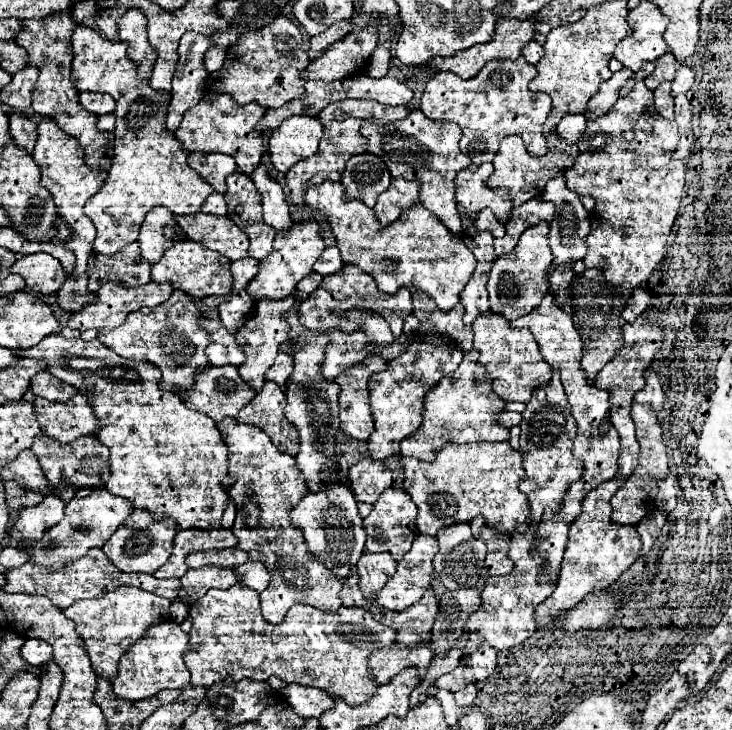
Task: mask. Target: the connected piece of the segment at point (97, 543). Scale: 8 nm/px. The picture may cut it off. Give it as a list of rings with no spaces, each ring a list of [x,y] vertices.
[[[95,489],[91,495],[75,497],[71,503],[67,503],[65,517],[55,527],[49,527],[41,541],[21,543],[19,549],[23,553],[29,553],[29,563],[35,563],[39,567],[47,567],[47,569],[65,567],[75,559],[83,559],[83,555],[87,555],[89,549],[103,547],[107,539],[117,531],[117,527],[125,523],[131,511],[133,511],[133,503],[129,503],[127,499],[111,495],[105,489]]]

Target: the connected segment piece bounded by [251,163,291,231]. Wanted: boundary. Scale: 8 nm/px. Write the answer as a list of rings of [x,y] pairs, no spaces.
[[[259,163],[255,167],[255,171],[251,173],[251,179],[263,197],[263,221],[267,225],[275,227],[277,231],[289,229],[291,227],[289,203],[287,203],[281,183],[269,175],[269,171],[263,163]]]

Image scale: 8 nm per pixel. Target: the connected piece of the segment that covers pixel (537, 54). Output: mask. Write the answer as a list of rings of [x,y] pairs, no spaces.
[[[537,41],[529,43],[529,45],[523,49],[523,57],[525,57],[525,61],[527,61],[527,63],[537,65],[537,63],[539,63],[539,59],[543,57],[543,45],[539,45]]]

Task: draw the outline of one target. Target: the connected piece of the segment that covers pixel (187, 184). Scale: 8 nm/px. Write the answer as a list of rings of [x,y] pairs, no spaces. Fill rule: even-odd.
[[[75,27],[73,37],[73,65],[71,65],[71,81],[77,91],[105,91],[109,93],[115,101],[115,157],[113,165],[109,169],[109,175],[103,183],[103,189],[99,189],[87,203],[85,203],[85,213],[97,227],[97,237],[93,241],[93,251],[99,255],[115,255],[119,249],[125,245],[137,241],[139,237],[139,227],[147,215],[147,211],[155,205],[169,207],[175,215],[191,215],[201,211],[201,205],[205,199],[213,193],[213,187],[197,175],[195,169],[187,165],[187,151],[183,151],[183,145],[175,135],[163,127],[163,119],[167,117],[167,107],[169,107],[169,95],[167,91],[155,91],[149,81],[139,79],[139,67],[135,67],[135,61],[127,59],[127,43],[111,43],[103,39],[99,33],[87,29],[87,27]]]

